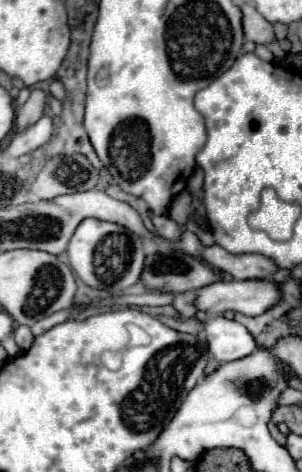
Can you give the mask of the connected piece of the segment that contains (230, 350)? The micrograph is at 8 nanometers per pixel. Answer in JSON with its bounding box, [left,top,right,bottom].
[203,315,255,361]

